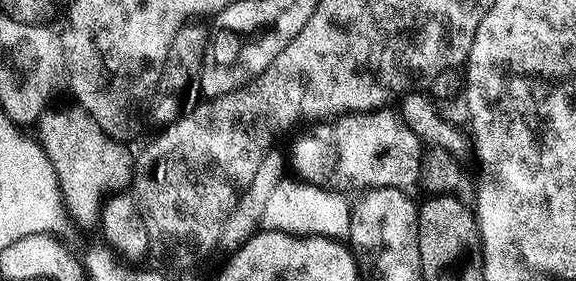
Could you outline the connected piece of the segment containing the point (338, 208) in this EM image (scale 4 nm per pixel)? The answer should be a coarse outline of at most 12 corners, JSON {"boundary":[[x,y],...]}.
{"boundary":[[301,179],[276,183],[265,224],[342,239],[352,205]]}

